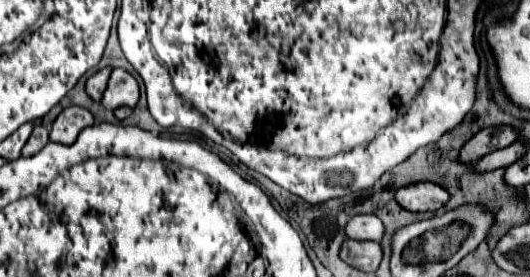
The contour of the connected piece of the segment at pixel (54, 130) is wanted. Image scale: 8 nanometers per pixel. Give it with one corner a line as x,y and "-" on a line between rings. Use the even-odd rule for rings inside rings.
67,107
53,121
49,141
61,143
61,145
71,145
71,143
75,143
77,135
89,125
93,125
93,115
87,109
83,109
83,107

